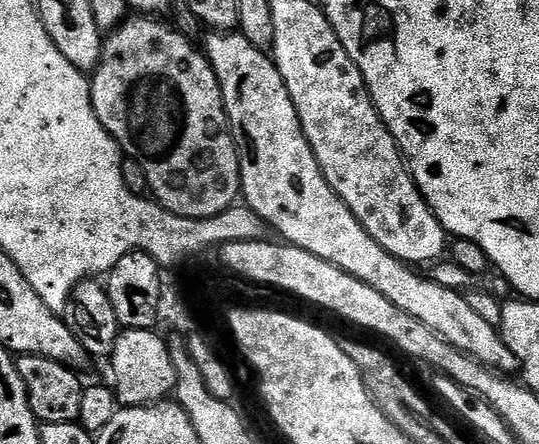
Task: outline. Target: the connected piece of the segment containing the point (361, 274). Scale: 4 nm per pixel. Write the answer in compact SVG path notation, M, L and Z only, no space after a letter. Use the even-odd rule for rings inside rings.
M237 30L210 31L204 37L203 51L221 87L229 133L237 147L241 167L244 203L263 217L284 243L307 250L367 282L367 286L375 286L387 302L395 302L399 310L411 314L411 318L419 318L423 326L431 326L435 334L480 364L505 374L512 373L512 368L514 371L518 367L517 359L503 342L500 331L479 318L460 291L437 285L404 260L397 260L382 250L379 242L363 230L355 214L337 197L303 134L295 102L291 102L291 94L287 94L287 86L272 59L262 49L251 46Z

